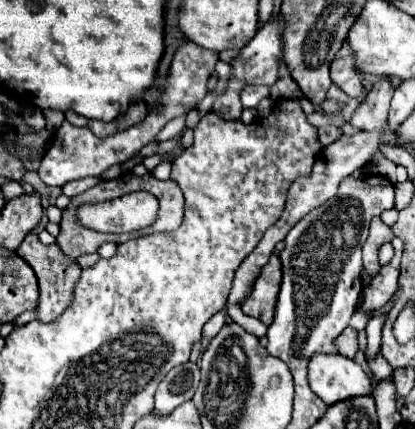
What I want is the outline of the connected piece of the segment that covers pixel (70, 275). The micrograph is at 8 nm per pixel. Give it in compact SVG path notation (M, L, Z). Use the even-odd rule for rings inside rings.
M30 232L24 242L18 248L18 256L22 256L32 270L36 272L38 284L40 284L40 298L38 298L38 306L36 306L36 320L38 322L52 322L56 320L66 306L70 306L70 300L74 298L74 286L80 278L80 266L76 264L76 260L70 260L66 256L62 256L62 250L56 244L42 244L38 240L38 236L34 232Z

